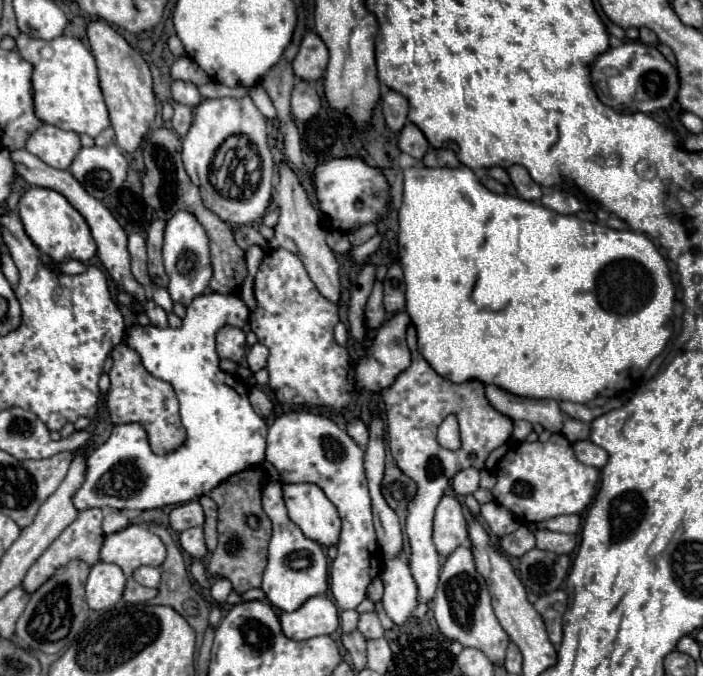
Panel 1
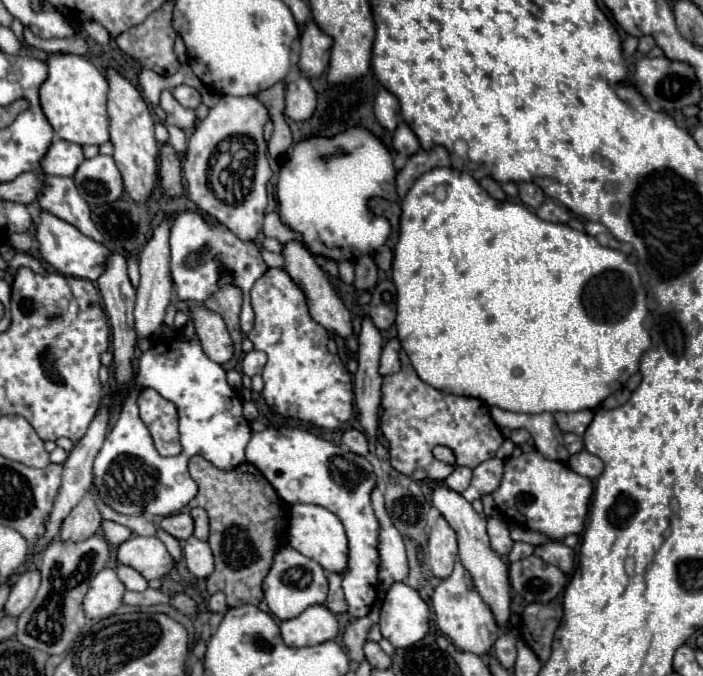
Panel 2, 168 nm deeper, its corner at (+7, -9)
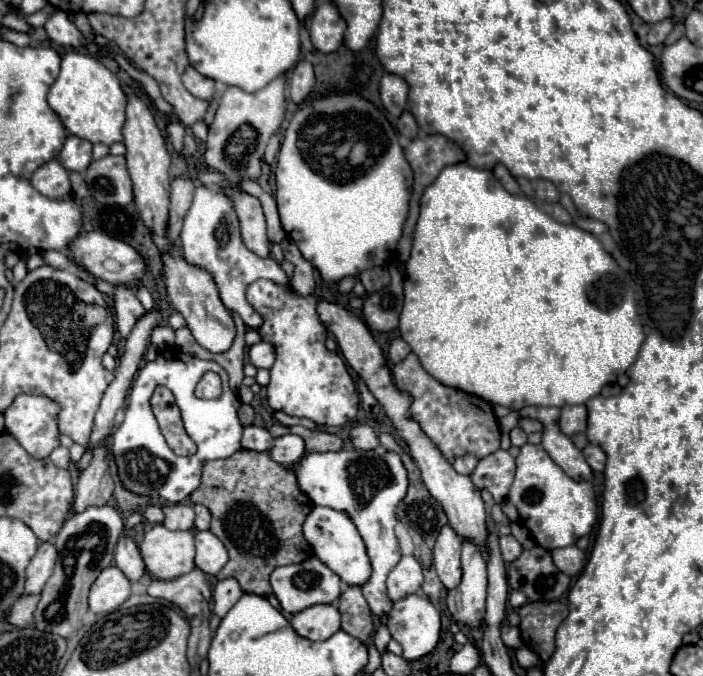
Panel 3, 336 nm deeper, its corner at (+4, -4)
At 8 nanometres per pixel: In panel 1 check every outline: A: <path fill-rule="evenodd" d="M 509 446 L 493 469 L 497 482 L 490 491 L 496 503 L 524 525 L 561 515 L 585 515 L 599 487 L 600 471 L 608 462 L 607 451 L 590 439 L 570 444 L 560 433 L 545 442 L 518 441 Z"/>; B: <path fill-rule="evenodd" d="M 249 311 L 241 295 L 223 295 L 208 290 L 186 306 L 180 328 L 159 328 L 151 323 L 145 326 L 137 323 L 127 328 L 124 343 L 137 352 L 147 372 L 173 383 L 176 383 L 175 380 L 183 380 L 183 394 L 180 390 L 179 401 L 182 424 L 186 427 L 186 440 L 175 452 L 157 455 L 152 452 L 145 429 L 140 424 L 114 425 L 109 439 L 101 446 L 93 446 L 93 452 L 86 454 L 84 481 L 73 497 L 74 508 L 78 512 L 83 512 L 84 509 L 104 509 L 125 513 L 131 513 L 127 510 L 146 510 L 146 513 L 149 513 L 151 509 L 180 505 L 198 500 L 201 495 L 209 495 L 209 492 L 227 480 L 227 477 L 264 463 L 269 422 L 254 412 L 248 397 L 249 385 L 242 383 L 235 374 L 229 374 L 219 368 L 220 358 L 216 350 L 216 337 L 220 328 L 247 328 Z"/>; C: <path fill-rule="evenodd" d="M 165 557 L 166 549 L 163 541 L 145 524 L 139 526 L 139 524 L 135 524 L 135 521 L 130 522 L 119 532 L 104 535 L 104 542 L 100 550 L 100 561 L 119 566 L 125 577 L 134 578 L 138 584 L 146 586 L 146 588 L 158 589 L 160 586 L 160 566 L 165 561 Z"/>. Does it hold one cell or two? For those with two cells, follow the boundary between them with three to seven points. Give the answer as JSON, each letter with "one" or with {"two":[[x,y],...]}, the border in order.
{"A":{"two":[[572,444],[573,453],[578,459],[586,465],[593,465],[600,470]]},"B":"one","C":{"two":[[159,567],[141,565],[132,572],[132,576]]}}

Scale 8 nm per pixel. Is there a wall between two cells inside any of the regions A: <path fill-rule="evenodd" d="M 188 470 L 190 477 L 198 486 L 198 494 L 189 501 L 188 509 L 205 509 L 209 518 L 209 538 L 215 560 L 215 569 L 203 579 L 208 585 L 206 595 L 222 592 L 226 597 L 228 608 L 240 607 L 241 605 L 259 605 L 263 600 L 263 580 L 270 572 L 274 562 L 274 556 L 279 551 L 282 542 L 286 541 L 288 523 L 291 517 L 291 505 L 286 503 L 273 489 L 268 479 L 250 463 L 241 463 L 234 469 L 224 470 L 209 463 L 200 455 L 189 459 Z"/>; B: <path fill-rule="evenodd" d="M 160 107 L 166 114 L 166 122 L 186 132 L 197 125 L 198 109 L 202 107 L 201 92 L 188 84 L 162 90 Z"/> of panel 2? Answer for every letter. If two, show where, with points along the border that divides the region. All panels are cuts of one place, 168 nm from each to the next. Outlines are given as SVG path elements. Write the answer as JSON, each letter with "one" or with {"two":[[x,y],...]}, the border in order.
{"A":"one","B":{"two":[[172,90],[171,94],[182,105],[197,110]]}}

